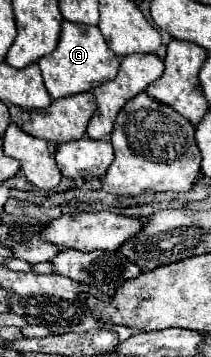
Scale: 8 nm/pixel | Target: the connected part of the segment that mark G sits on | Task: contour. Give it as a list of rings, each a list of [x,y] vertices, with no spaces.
[[[63,20],[61,26],[61,38],[53,54],[43,56],[39,60],[39,68],[43,74],[43,82],[51,98],[63,98],[71,94],[89,92],[95,86],[109,82],[115,78],[119,70],[119,58],[111,52],[107,46],[103,34],[97,26],[85,26],[85,24],[73,24],[69,20]]]

